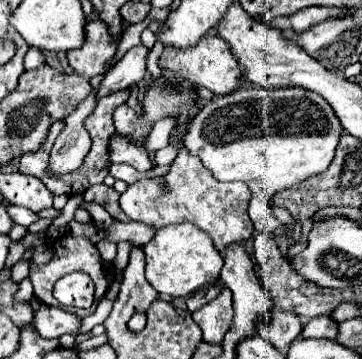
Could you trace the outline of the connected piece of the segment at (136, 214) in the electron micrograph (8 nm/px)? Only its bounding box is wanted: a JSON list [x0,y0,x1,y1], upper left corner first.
[120,137,254,251]

